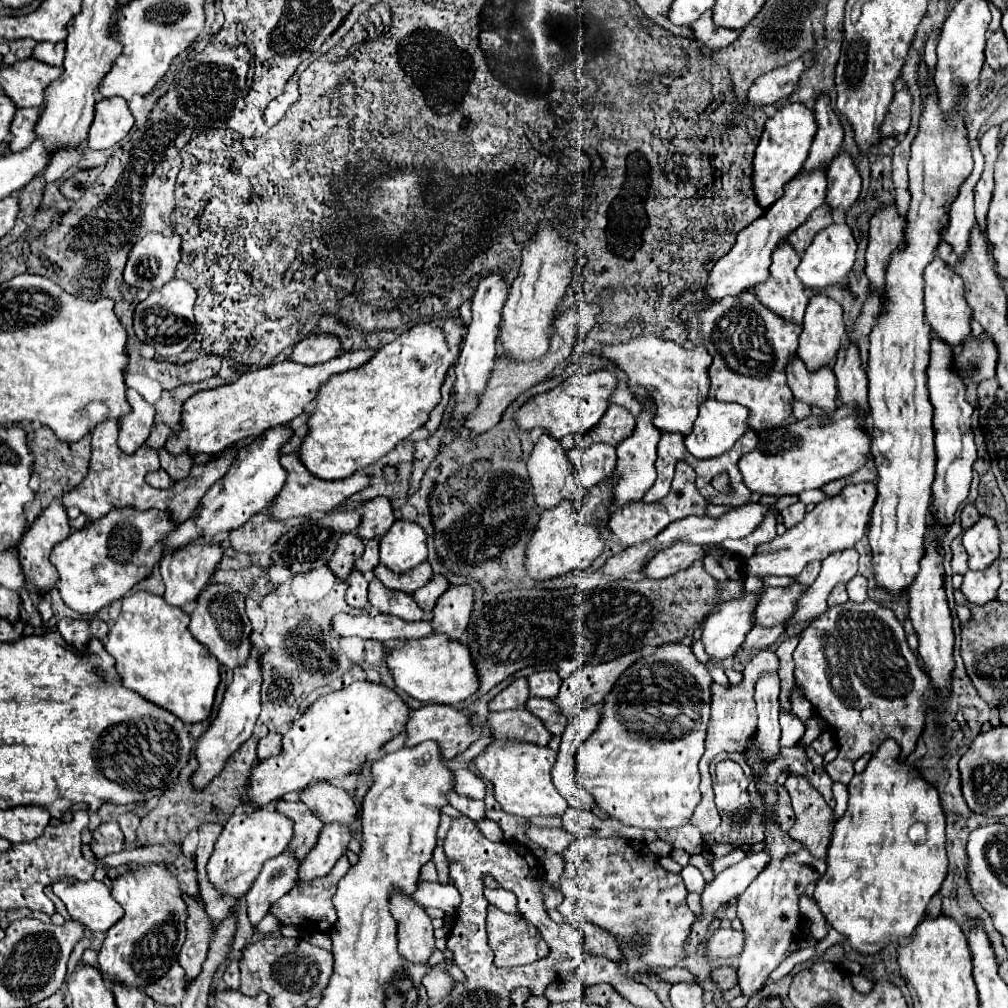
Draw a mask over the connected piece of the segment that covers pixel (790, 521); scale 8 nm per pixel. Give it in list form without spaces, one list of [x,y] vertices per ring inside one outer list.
[[[797,501],[797,503],[789,505],[787,509],[781,511],[781,515],[785,519],[785,527],[793,527],[795,523],[799,523],[805,517],[805,503],[803,501]]]

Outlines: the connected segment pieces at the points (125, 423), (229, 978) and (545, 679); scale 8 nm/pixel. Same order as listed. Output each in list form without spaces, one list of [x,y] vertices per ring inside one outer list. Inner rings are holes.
[[[129,389],[127,395],[131,403],[131,415],[119,419],[119,439],[117,445],[123,453],[135,453],[151,433],[155,409],[137,391]]]
[[[231,961],[225,975],[223,975],[223,981],[229,989],[239,989],[239,965],[237,961]]]
[[[539,671],[527,677],[529,679],[529,691],[535,697],[547,697],[555,699],[555,695],[561,689],[561,679],[555,671]]]

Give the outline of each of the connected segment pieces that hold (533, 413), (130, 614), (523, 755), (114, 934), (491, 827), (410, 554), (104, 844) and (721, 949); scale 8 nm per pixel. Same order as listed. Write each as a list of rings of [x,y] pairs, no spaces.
[[[597,369],[591,373],[575,373],[573,377],[565,379],[559,387],[529,399],[517,411],[517,423],[523,429],[543,427],[555,439],[563,439],[565,435],[579,435],[593,429],[599,419],[605,415],[609,407],[609,397],[617,387],[617,375],[609,369]]]
[[[135,591],[127,597],[123,597],[121,605],[121,615],[115,623],[115,627],[109,631],[105,649],[107,653],[117,661],[117,671],[123,677],[123,685],[127,689],[133,689],[141,693],[145,699],[155,701],[163,709],[171,709],[173,715],[177,715],[183,723],[191,725],[195,721],[203,721],[209,717],[213,699],[215,699],[215,689],[219,685],[219,665],[215,659],[207,655],[203,645],[187,631],[189,625],[189,615],[173,605],[167,605],[161,595],[153,595],[149,591]]]
[[[505,739],[491,743],[481,755],[473,759],[473,763],[477,767],[477,773],[493,783],[495,799],[503,807],[503,811],[529,819],[535,815],[563,815],[569,807],[551,781],[551,767],[555,765],[555,759],[557,753],[549,747],[541,747],[529,741]]]
[[[151,865],[143,871],[127,871],[113,881],[111,895],[121,903],[125,915],[105,933],[105,941],[99,949],[99,969],[109,983],[145,989],[177,963],[181,945],[185,943],[187,905],[181,899],[175,873],[167,871],[163,865]]]
[[[487,819],[485,823],[479,823],[479,827],[483,829],[483,835],[487,839],[491,839],[491,841],[503,841],[503,831],[501,831],[501,827],[495,821]]]
[[[395,521],[379,543],[381,563],[393,573],[405,573],[427,559],[427,533],[417,523]]]
[[[101,823],[93,831],[91,849],[101,859],[105,855],[123,851],[123,843],[125,843],[125,837],[123,837],[123,831],[121,831],[121,827],[117,823]]]
[[[733,927],[729,929],[715,929],[715,933],[711,935],[707,947],[709,947],[709,957],[733,957],[739,955],[743,951],[745,945],[745,931],[737,931]]]

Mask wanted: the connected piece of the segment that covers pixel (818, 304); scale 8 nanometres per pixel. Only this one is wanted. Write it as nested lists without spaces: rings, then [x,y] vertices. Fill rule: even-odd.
[[[813,295],[807,311],[805,311],[805,321],[803,321],[803,333],[799,337],[799,349],[797,349],[797,357],[807,365],[807,369],[811,373],[823,369],[823,367],[831,367],[837,359],[839,347],[843,345],[847,331],[845,331],[845,323],[843,323],[843,309],[837,301],[829,299],[827,295]]]

